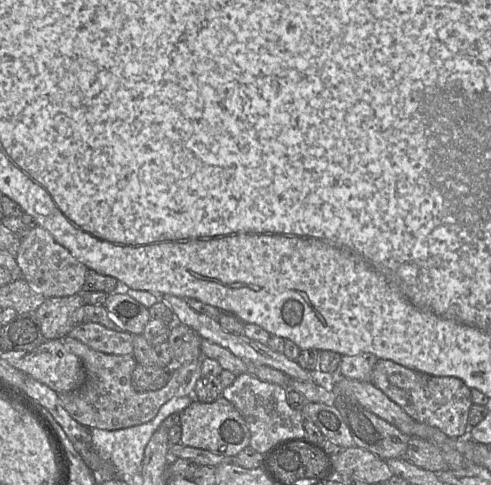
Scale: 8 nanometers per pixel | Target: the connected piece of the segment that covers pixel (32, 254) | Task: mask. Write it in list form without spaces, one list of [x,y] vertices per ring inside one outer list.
[[[34,226],[29,229],[27,235],[20,241],[15,258],[21,277],[45,298],[66,297],[82,292],[88,268],[44,228]]]

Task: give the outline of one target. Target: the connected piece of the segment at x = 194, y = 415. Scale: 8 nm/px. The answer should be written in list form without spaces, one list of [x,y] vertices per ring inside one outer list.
[[[220,396],[211,403],[193,400],[180,413],[181,439],[179,444],[199,448],[227,457],[235,457],[246,447],[250,447],[249,428],[234,405]]]

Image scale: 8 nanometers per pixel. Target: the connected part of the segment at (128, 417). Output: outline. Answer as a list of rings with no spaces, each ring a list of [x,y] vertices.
[[[65,336],[63,345],[75,354],[85,370],[85,381],[76,390],[58,394],[62,407],[78,423],[88,429],[119,430],[151,421],[166,402],[176,397],[192,396],[201,375],[201,359],[184,365],[173,365],[167,384],[159,390],[138,392],[132,386],[131,376],[136,367],[132,355],[105,354],[91,349],[82,342]]]

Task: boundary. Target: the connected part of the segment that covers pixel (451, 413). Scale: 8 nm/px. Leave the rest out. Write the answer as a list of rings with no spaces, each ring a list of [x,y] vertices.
[[[378,358],[371,380],[416,422],[438,428],[451,438],[461,437],[466,432],[468,414],[473,402],[471,389],[461,379],[434,376],[407,368],[392,360]]]

